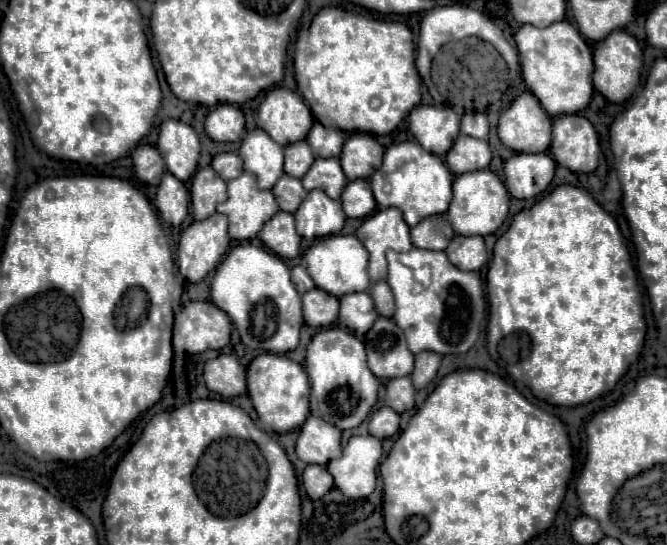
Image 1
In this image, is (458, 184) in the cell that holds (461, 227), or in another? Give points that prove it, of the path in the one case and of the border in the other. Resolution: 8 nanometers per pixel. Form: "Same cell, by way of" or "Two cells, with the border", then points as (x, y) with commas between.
Same cell, by way of (455, 203)

